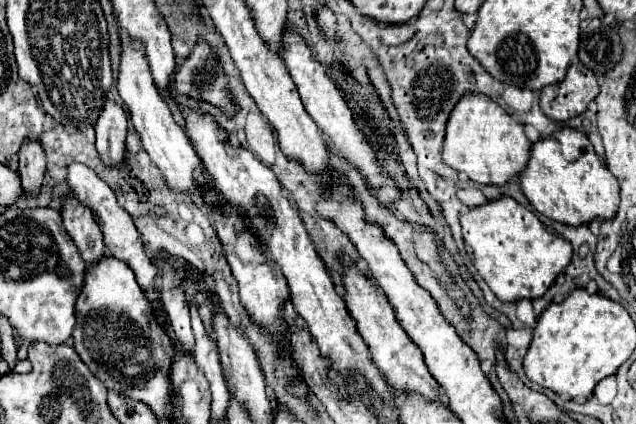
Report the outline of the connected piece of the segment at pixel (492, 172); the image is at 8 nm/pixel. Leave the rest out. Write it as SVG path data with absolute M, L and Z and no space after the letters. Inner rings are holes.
M463 94L461 100L455 104L451 110L451 116L447 120L447 130L445 130L445 142L443 142L443 162L451 166L457 172L467 174L473 182L477 184L505 184L511 178L519 174L519 170L525 168L529 160L529 148L531 142L523 132L523 126L511 118L493 98L485 94Z

